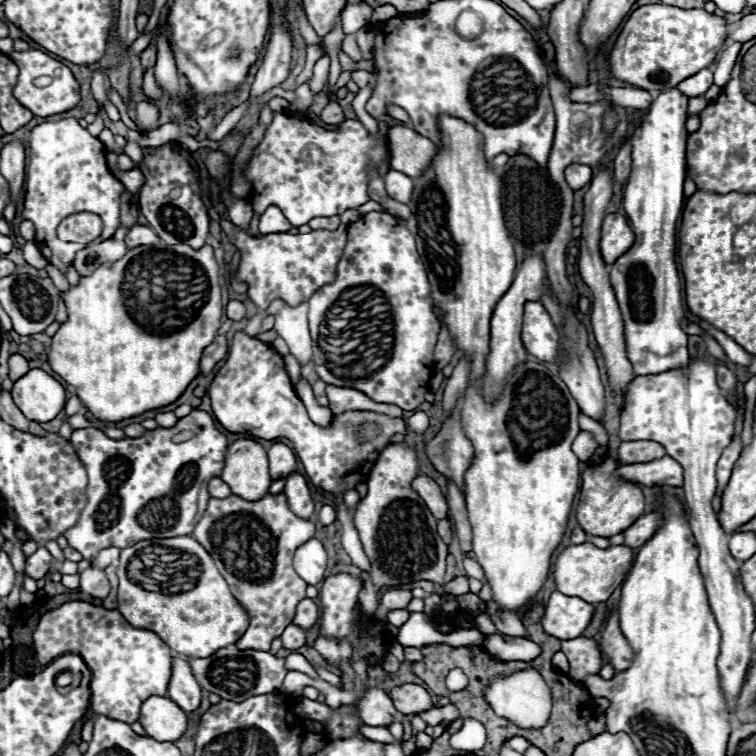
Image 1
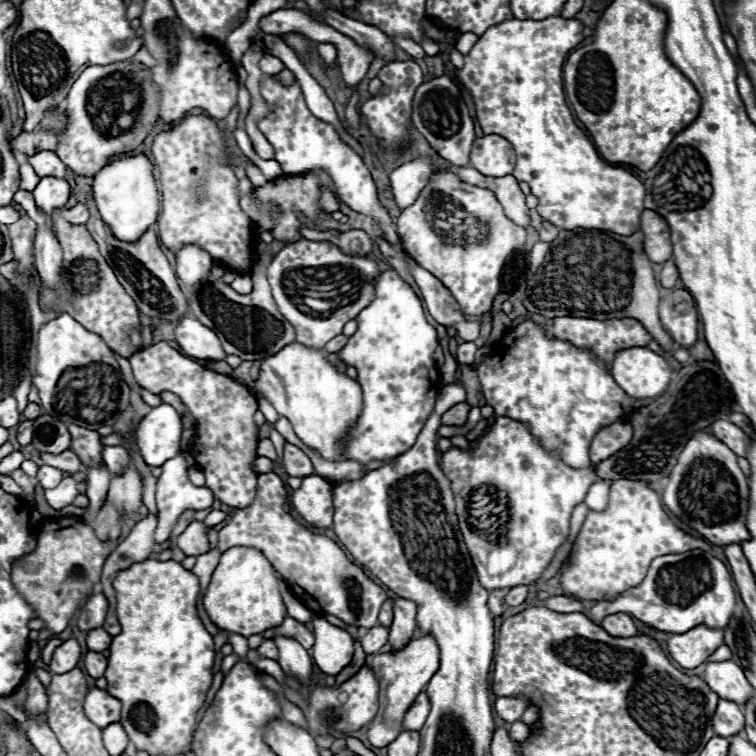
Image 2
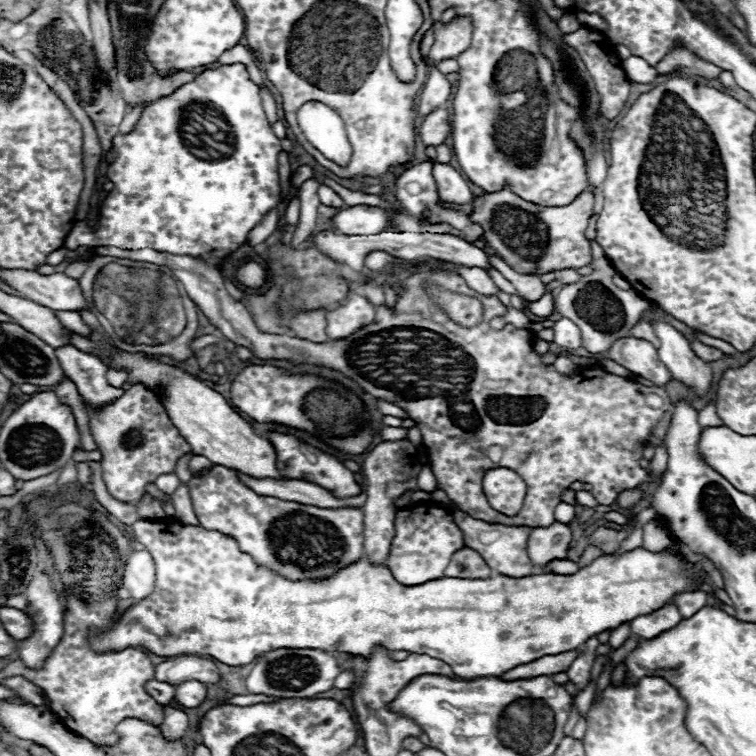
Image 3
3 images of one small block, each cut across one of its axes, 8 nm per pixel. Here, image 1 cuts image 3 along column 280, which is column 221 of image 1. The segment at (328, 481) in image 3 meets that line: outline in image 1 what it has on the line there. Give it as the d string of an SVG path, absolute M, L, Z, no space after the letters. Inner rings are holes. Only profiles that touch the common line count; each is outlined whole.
M192 410L188 416L180 418L174 428L148 430L142 438L112 440L98 428L82 428L72 432L70 442L76 448L80 462L86 468L90 484L86 488L88 504L84 506L78 522L72 528L68 528L64 536L68 538L68 544L74 550L78 550L86 560L94 558L102 548L108 546L128 548L140 540L174 538L174 536L190 534L210 500L208 480L220 476L224 468L224 456L228 450L226 436L216 428L212 416L204 410ZM184 432L190 432L194 436L184 442L172 440L174 436Z

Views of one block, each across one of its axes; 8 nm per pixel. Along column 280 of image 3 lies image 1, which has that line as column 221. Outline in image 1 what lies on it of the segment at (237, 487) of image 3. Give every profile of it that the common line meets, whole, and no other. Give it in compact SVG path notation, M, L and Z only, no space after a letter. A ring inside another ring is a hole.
M266 494L264 498L256 502L242 500L238 496L228 496L228 498L210 498L208 508L200 522L196 524L192 536L208 550L208 554L214 558L220 574L226 578L232 594L236 600L244 606L244 610L250 616L250 626L244 632L244 636L236 642L240 650L270 650L270 644L274 638L280 638L284 628L294 620L296 606L302 598L306 598L306 588L308 584L296 576L292 568L292 556L298 546L302 546L306 540L314 536L314 524L310 520L298 518L290 512L286 504L284 494Z

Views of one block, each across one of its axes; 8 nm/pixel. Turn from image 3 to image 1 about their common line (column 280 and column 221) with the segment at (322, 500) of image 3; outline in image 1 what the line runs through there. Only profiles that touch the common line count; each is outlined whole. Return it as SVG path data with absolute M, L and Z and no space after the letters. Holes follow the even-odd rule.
M212 478L210 484L208 484L208 490L210 490L212 498L228 498L232 494L230 488L220 478Z

